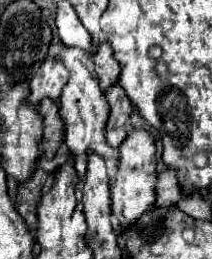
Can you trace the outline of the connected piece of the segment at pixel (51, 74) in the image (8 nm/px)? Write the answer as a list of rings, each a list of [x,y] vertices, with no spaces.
[[[52,55],[46,57],[42,61],[42,65],[38,67],[36,75],[30,81],[30,93],[28,93],[24,103],[38,107],[42,99],[58,101],[66,81],[68,81],[68,69],[64,65],[60,65],[60,63],[56,63],[52,59]]]

